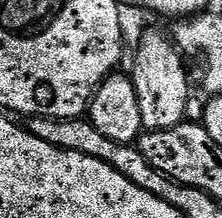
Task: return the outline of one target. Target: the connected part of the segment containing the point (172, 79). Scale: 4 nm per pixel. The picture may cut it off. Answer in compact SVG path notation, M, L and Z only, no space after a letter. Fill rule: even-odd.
M158 33L143 35L142 42L134 53L134 71L132 71L143 130L164 131L186 121L186 108L188 99L192 96L192 89L185 63L187 64L183 54L169 36L161 37Z

